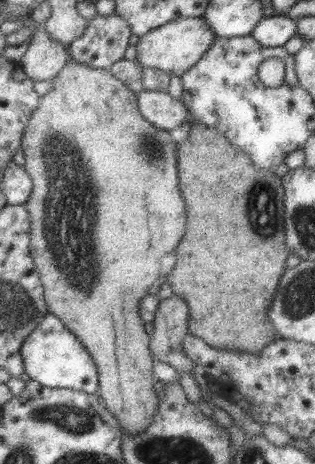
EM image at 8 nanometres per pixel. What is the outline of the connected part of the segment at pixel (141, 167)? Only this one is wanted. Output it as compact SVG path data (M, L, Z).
M68 59L64 67L51 79L50 89L46 94L39 96L39 100L38 107L30 115L21 137L21 149L25 159L23 168L32 182L28 199L22 203L29 215L30 258L32 258L34 269L38 272L48 311L55 315L78 341L81 341L97 367L98 390L96 393L103 399L111 415L117 419L122 434L135 434L148 427L159 402L152 389L156 380L151 372L155 359L149 348L150 335L142 326L144 323L139 318L137 303L147 294L150 285L157 283L160 276L158 272L160 258L174 250L176 243L184 235L184 225L186 225L186 205L180 197L178 177L176 177L176 155L174 155L176 142L171 140L168 131L154 127L140 116L136 94L124 86L120 80L114 78L109 70L96 69L87 66L84 62Z

